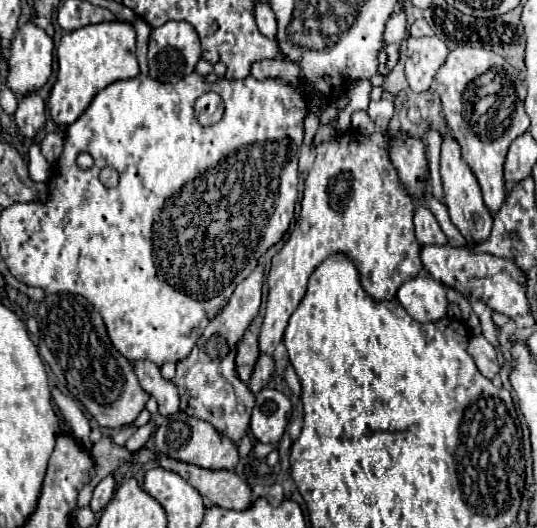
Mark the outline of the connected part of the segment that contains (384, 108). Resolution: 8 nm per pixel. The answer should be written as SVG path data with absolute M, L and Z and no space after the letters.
M379 99L379 101L371 101L367 107L369 117L373 119L375 125L379 125L381 129L387 129L391 117L393 117L393 101L389 99Z

